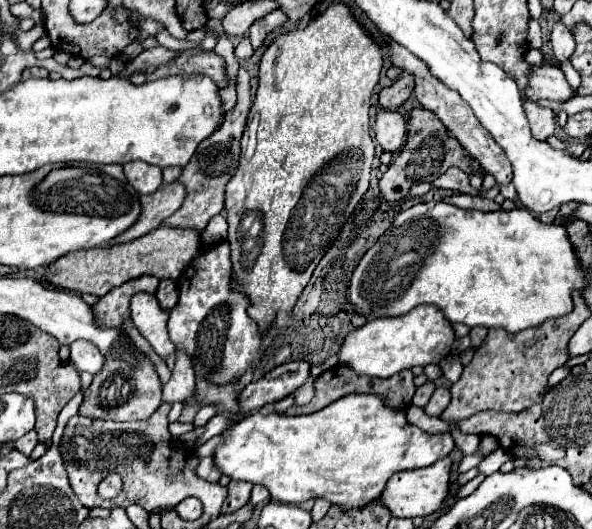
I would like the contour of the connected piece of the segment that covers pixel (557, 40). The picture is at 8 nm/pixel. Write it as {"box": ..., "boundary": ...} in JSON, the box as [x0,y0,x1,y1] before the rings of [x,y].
{"box":[551,23,575,63],"boundary":[[[555,23],[553,31],[551,31],[551,47],[553,47],[553,55],[559,63],[567,61],[571,57],[571,53],[575,51],[575,39],[571,35],[571,31],[563,25],[563,23]]]}

